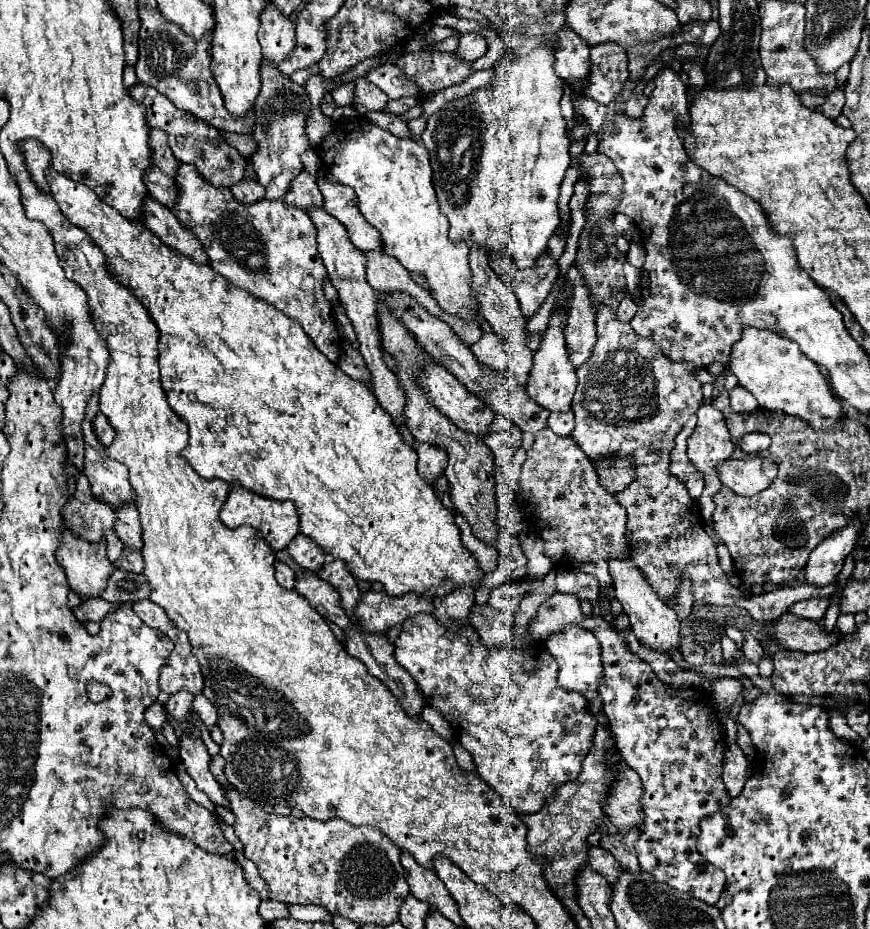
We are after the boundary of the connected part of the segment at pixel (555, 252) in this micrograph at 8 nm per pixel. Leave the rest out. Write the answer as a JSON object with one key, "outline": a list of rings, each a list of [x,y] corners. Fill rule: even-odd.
{"outline":[[[553,234],[548,242],[548,246],[551,249],[552,258],[558,260],[564,252],[566,240],[562,234]]]}

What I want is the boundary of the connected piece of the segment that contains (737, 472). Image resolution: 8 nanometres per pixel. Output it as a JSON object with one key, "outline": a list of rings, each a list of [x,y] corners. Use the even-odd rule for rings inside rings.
{"outline":[[[768,458],[724,460],[724,464],[718,464],[718,474],[720,482],[738,496],[754,496],[776,478],[776,464]]]}

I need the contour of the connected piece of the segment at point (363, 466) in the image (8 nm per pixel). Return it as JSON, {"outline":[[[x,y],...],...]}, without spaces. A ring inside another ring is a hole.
{"outline":[[[52,168],[46,170],[46,180],[50,184],[50,192],[54,196],[54,200],[58,202],[62,214],[68,218],[70,224],[82,228],[92,242],[102,250],[102,254],[106,256],[106,268],[110,272],[110,276],[114,276],[116,282],[128,286],[132,290],[132,294],[144,304],[144,308],[148,310],[150,318],[154,320],[154,324],[158,326],[160,332],[160,342],[158,342],[158,350],[160,350],[160,380],[162,380],[162,388],[166,390],[168,396],[168,404],[172,406],[172,410],[188,424],[190,428],[190,442],[188,448],[184,450],[184,458],[192,464],[192,468],[202,476],[202,478],[218,478],[224,482],[234,482],[238,480],[244,488],[264,496],[264,498],[274,498],[274,500],[290,500],[296,506],[298,518],[300,518],[300,530],[304,536],[312,538],[324,554],[342,560],[348,570],[352,572],[352,576],[356,576],[358,580],[368,580],[368,582],[380,582],[384,586],[384,590],[390,596],[404,596],[406,592],[416,592],[428,598],[440,598],[446,596],[448,592],[452,592],[454,588],[460,588],[462,584],[474,586],[478,588],[482,582],[482,570],[476,564],[474,554],[460,542],[460,532],[454,524],[454,514],[442,506],[442,502],[438,500],[434,488],[428,484],[424,484],[424,480],[420,480],[420,474],[416,472],[416,450],[412,450],[408,444],[404,444],[404,440],[398,434],[398,428],[394,426],[390,414],[386,414],[382,410],[382,406],[378,404],[376,396],[372,394],[372,390],[358,382],[352,380],[350,376],[346,376],[334,362],[330,362],[324,354],[320,354],[320,350],[312,344],[312,340],[308,338],[308,334],[304,332],[304,328],[284,316],[284,312],[276,310],[272,304],[252,296],[250,292],[234,286],[232,282],[228,282],[224,276],[216,274],[216,270],[212,270],[210,266],[200,266],[194,260],[190,260],[188,256],[180,254],[178,250],[168,248],[166,244],[162,244],[152,232],[148,232],[148,228],[144,228],[144,224],[132,222],[128,218],[124,218],[118,210],[114,210],[112,206],[108,206],[106,202],[102,202],[88,186],[68,180],[64,174],[54,172]]]}

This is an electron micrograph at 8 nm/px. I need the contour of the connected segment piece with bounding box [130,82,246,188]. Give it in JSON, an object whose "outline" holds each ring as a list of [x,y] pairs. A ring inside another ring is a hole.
{"outline":[[[134,84],[130,88],[130,96],[138,102],[142,102],[146,106],[146,122],[152,128],[160,128],[168,134],[168,146],[172,150],[172,154],[186,162],[192,164],[212,186],[216,188],[228,188],[236,182],[240,182],[244,178],[244,170],[246,170],[246,158],[242,158],[232,146],[228,146],[222,138],[222,134],[210,126],[208,122],[196,118],[190,112],[184,112],[180,108],[176,108],[166,96],[162,96],[160,92],[156,92],[150,86],[144,84]]]}

